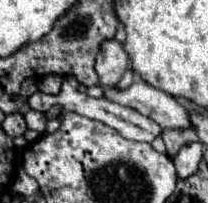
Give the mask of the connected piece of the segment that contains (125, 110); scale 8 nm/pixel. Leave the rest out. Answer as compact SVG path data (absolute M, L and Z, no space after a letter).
M65 77L65 83L61 87L61 93L59 95L45 95L45 93L35 93L29 97L29 107L35 109L35 111L49 111L53 105L61 105L65 107L65 111L75 111L79 115L85 115L89 119L95 119L95 121L101 121L109 127L113 127L121 137L125 139L131 139L131 141L143 141L143 143L151 143L155 137L159 137L163 133L163 129L149 117L137 113L135 109L131 107L125 107L125 105L119 105L115 101L109 101L109 99L93 99L89 97L87 93L79 93L77 87L75 87L75 81L73 77Z

